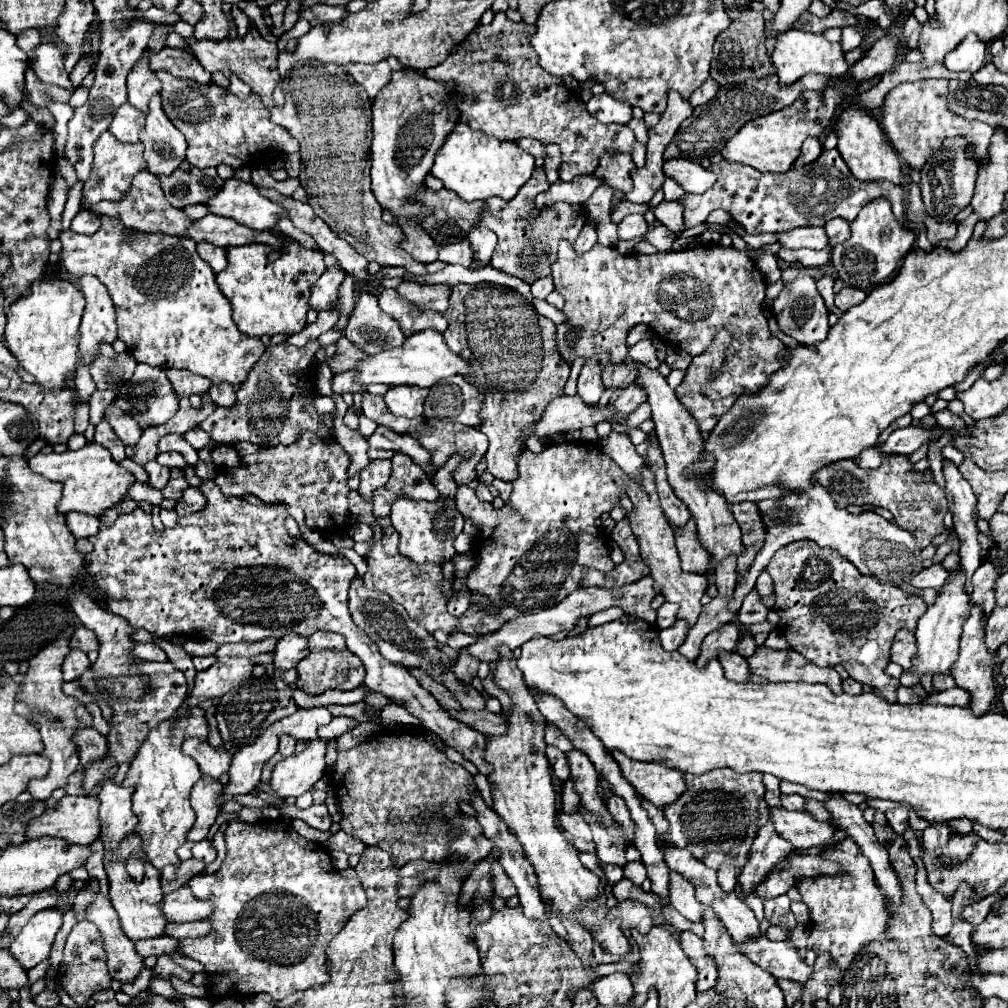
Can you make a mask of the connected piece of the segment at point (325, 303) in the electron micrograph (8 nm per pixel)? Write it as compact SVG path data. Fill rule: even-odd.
M335 264L323 272L323 276L315 282L315 288L311 290L311 308L315 310L327 310L339 296L339 286L345 280L347 272Z

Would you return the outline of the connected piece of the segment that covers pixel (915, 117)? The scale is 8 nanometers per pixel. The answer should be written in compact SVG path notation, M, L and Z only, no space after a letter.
M919 80L919 82L905 82L893 88L885 98L885 114L883 114L883 126L887 130L887 136L891 144L895 146L897 154L913 168L921 170L923 162L931 156L933 150L939 148L939 142L945 138L963 136L969 144L973 144L971 152L981 162L987 156L987 146L993 136L993 128L983 122L967 122L947 108L947 80Z

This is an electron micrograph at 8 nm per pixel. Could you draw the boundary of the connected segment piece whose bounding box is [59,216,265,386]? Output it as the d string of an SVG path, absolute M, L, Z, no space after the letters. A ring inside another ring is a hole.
M101 216L101 220L103 226L91 236L75 234L71 230L63 232L59 236L63 244L61 260L69 274L77 278L93 274L107 286L117 312L119 338L127 344L131 356L137 362L149 366L189 370L193 374L209 378L211 382L227 380L235 386L241 384L247 378L251 366L265 352L265 346L259 338L243 336L243 332L237 330L237 324L231 318L233 308L229 300L219 292L211 266L199 258L197 244L193 240L167 234L137 234L133 238L127 238L121 220L107 216Z

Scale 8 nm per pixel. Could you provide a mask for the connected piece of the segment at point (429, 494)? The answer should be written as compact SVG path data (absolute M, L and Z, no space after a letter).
M395 454L391 462L393 462L391 480L387 482L387 486L383 490L375 492L375 496L373 496L373 516L377 520L387 518L391 514L391 504L399 496L411 498L415 502L419 502L419 500L435 502L439 498L437 488L431 484L427 474L417 464L411 464L409 456Z

